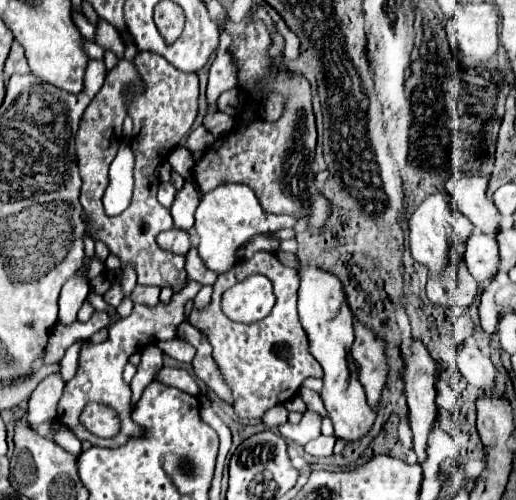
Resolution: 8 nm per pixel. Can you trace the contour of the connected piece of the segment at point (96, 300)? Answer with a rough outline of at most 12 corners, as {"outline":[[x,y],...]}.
{"outline":[[90,292],[87,299],[96,310],[107,312],[111,319],[118,317],[115,308],[102,296]]}

